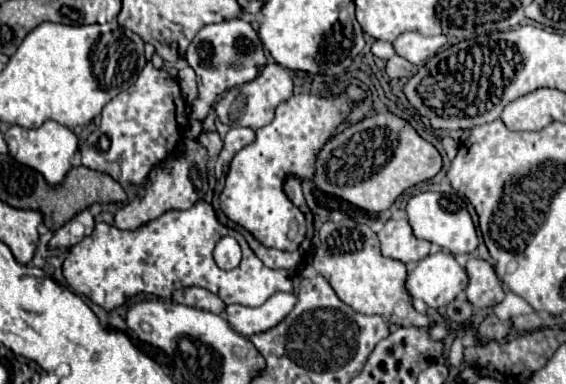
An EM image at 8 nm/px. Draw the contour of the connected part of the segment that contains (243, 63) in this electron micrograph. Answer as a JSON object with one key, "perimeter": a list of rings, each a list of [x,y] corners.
{"perimeter":[[[232,19],[216,25],[206,25],[204,29],[200,29],[200,33],[194,37],[194,41],[188,47],[186,61],[198,75],[198,97],[190,105],[190,113],[192,113],[190,119],[204,121],[206,119],[204,115],[210,111],[214,99],[220,93],[252,81],[262,71],[262,67],[266,65],[266,55],[262,41],[258,39],[252,25],[244,19]]]}

